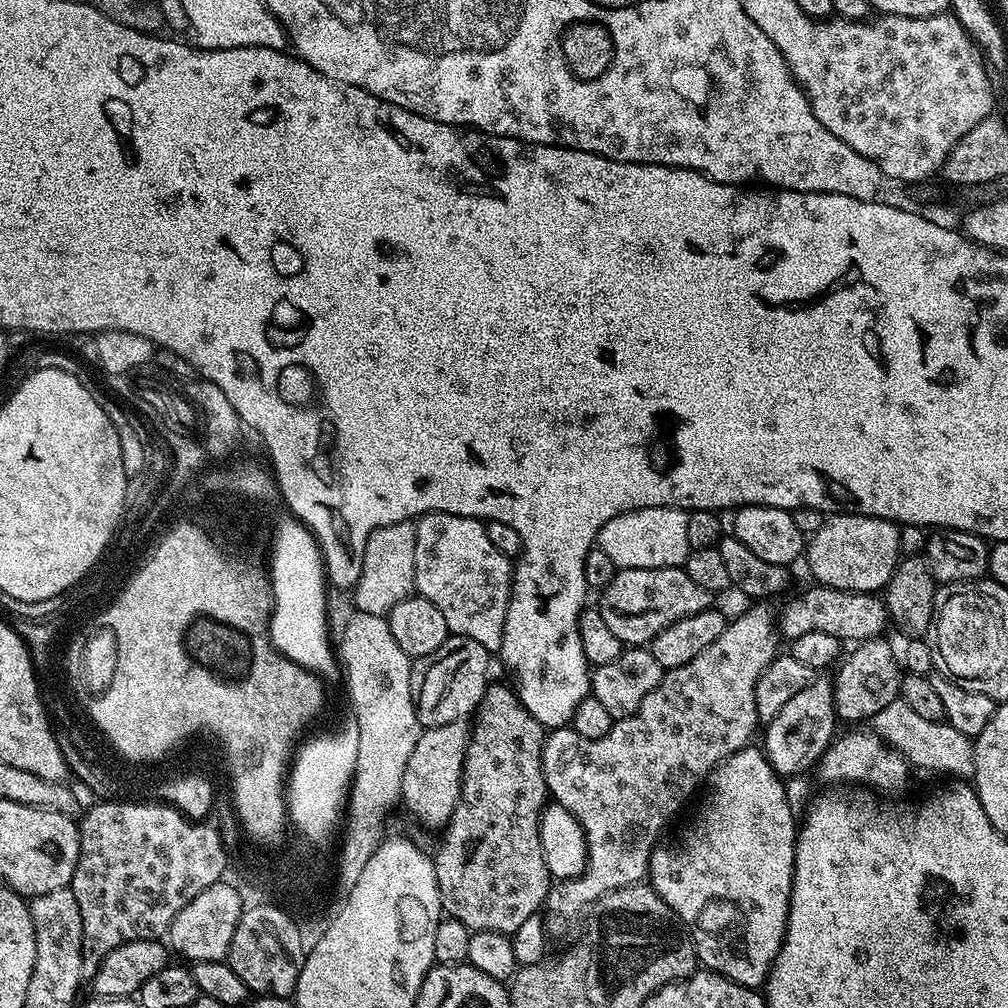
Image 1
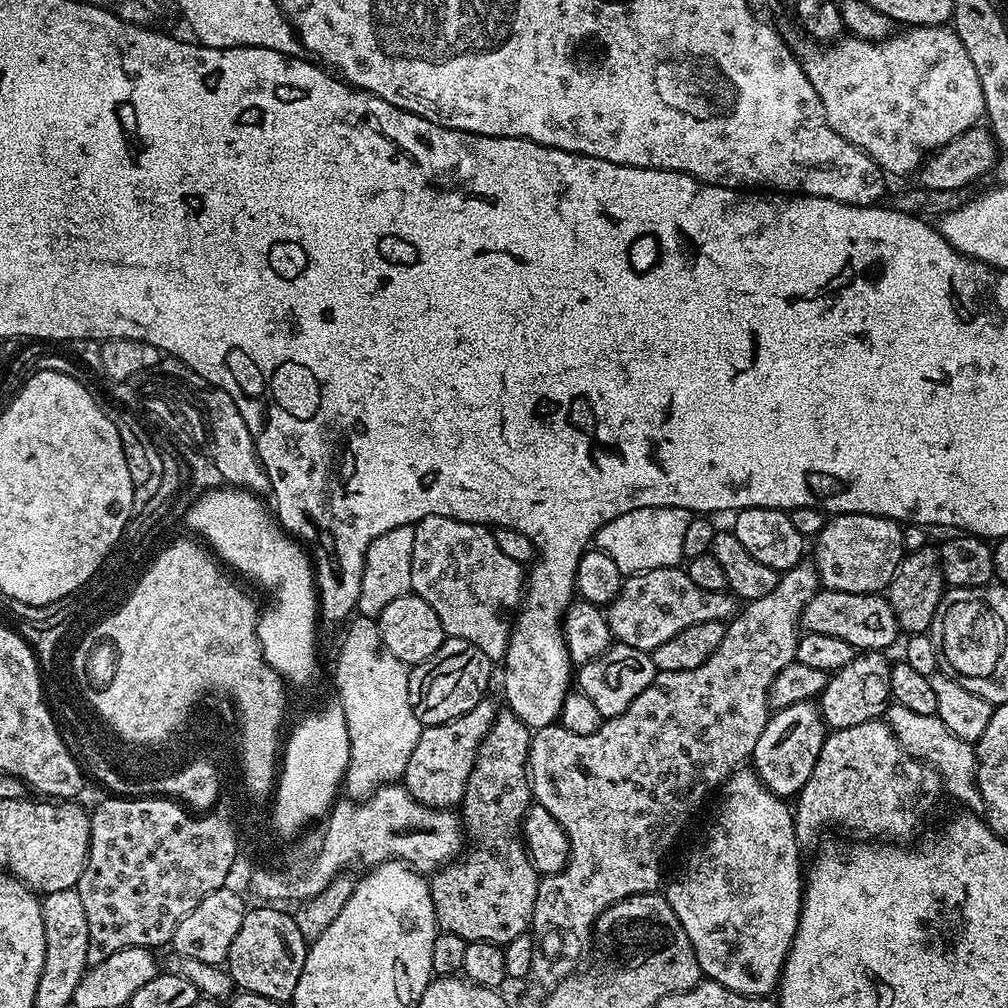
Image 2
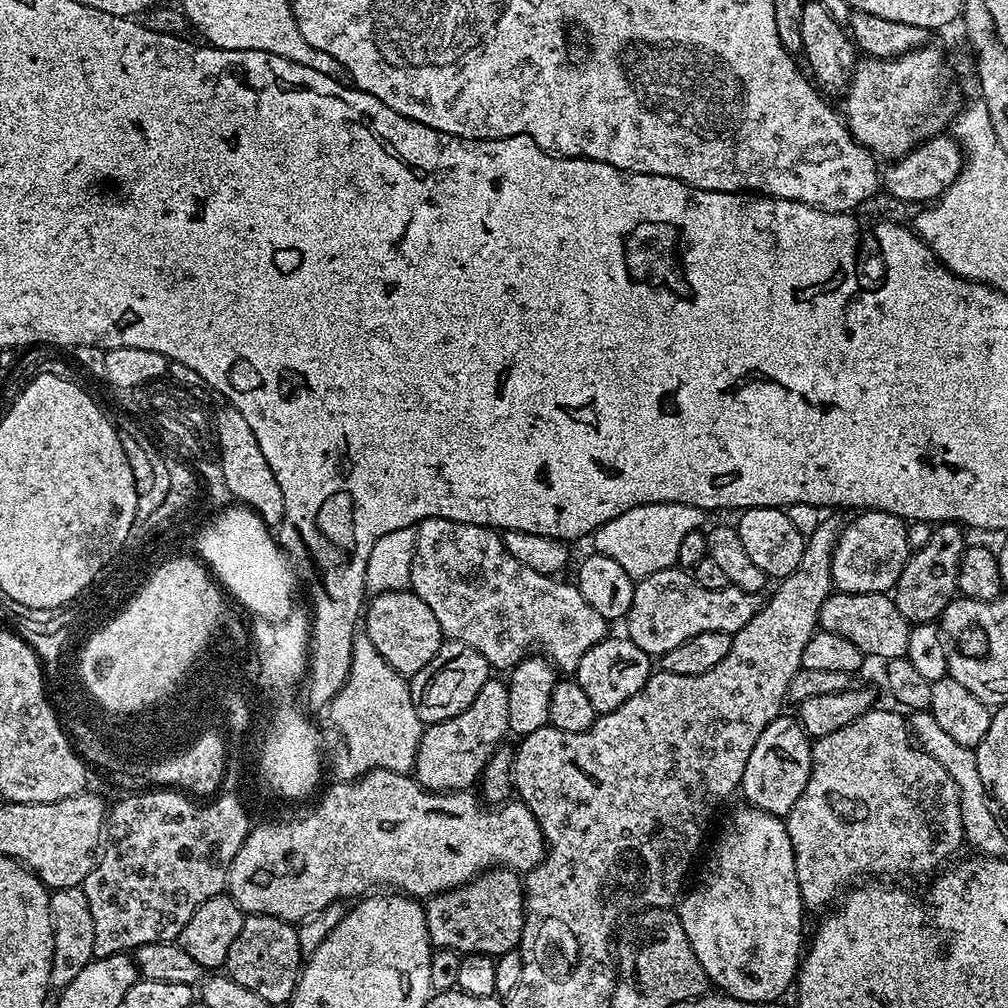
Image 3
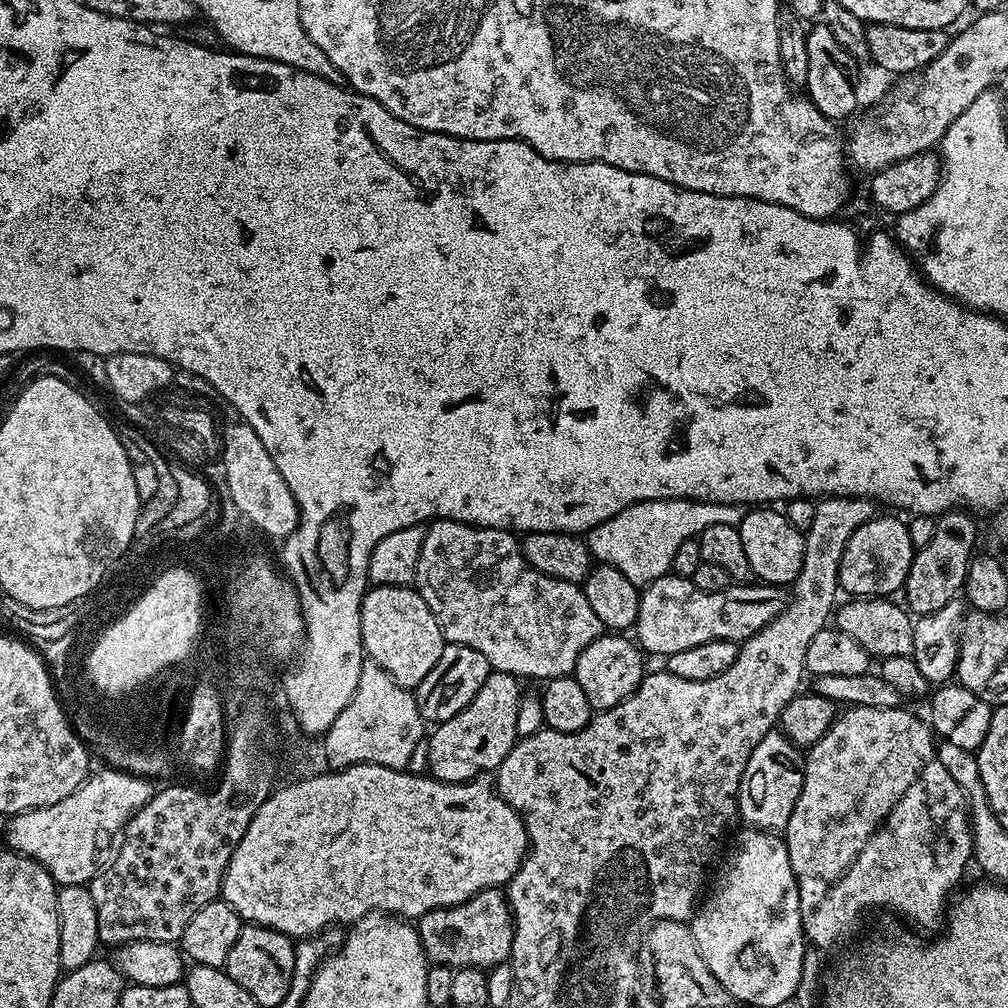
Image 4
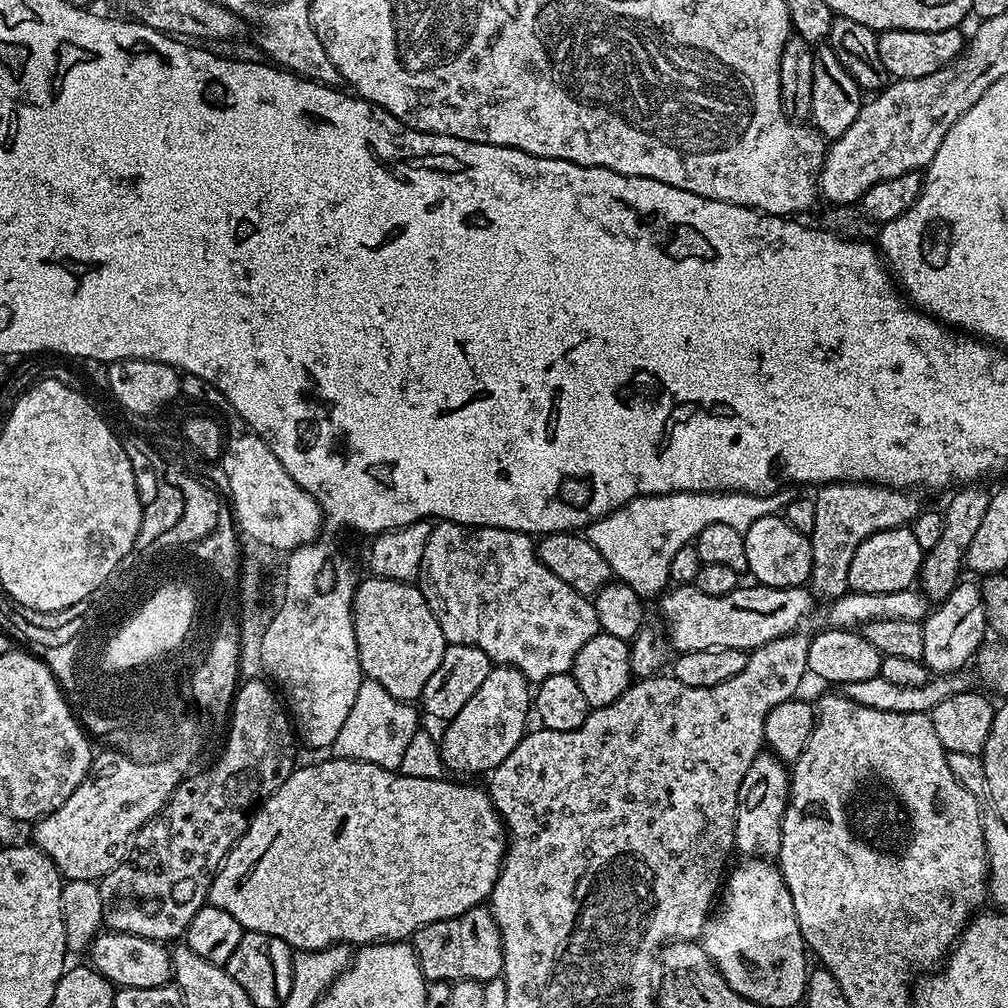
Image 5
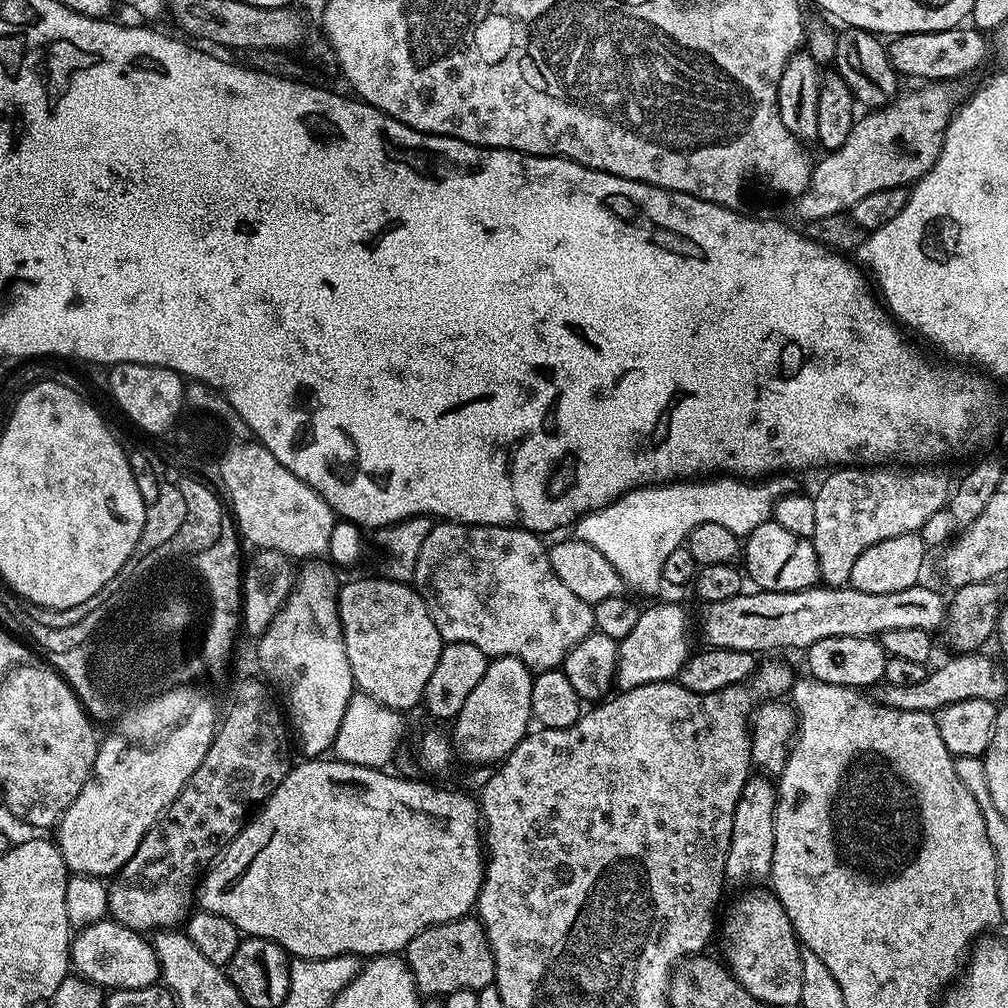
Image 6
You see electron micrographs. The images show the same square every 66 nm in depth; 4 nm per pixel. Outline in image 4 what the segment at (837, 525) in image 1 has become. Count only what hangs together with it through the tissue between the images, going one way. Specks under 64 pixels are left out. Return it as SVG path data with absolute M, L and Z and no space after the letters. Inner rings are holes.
M877 514L868 520L846 542L846 550L840 563L840 586L852 598L888 598L899 593L906 582L914 549L910 530L902 519Z

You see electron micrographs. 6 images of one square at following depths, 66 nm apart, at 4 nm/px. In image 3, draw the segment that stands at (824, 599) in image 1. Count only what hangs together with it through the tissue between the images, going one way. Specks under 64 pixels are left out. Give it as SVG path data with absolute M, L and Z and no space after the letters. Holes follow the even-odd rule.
M833 591L826 602L822 602L819 627L830 634L842 634L842 638L850 638L850 642L854 642L854 646L858 646L865 657L877 656L880 662L908 654L909 622L902 618L902 614L898 614L898 606L892 601L891 595L883 592L854 594Z

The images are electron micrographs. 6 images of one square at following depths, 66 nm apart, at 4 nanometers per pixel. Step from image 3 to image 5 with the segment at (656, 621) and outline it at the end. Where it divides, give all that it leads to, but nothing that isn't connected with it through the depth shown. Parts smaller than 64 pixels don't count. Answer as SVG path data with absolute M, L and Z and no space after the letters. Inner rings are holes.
M690 584L672 586L659 597L666 639L677 653L711 648L751 650L779 636L791 636L808 616L814 596L807 587L766 588L737 586L730 594L702 594Z

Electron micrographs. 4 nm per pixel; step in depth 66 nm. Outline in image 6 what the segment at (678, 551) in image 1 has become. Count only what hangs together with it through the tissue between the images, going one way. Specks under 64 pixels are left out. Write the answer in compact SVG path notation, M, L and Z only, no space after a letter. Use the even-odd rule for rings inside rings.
M708 478L703 482L669 482L663 486L649 486L647 488L633 488L631 492L620 497L612 504L590 512L580 517L574 525L575 539L586 542L598 550L598 554L606 557L606 562L618 570L625 585L629 589L641 592L644 596L652 596L662 588L662 566L673 550L678 550L688 539L688 535L698 526L706 522L718 522L730 530L730 534L747 538L758 526L773 519L776 515L776 503L780 500L782 489L776 478L768 478L755 488L755 483L744 478Z

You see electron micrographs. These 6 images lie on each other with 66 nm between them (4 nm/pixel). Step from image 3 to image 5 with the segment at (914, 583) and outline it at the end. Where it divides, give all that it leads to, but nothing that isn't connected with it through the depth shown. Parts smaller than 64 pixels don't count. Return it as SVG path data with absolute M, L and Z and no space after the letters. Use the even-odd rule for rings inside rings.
M973 482L967 486L960 486L951 493L948 505L942 508L944 525L942 536L935 543L934 548L925 551L924 561L920 563L920 575L918 577L919 591L928 597L929 601L939 602L948 597L961 583L960 571L965 571L964 556L968 553L970 542L974 542L974 533L986 514L986 506L990 499L989 489L980 488L979 483Z

